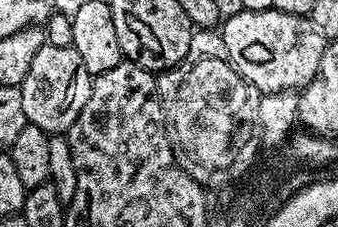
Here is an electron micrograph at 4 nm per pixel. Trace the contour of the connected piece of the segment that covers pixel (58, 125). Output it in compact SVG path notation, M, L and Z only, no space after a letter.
M42 45L20 86L27 122L51 135L65 134L80 115L84 103L88 103L91 80L90 72L84 67L84 59L80 59L80 51L76 51L73 45Z

